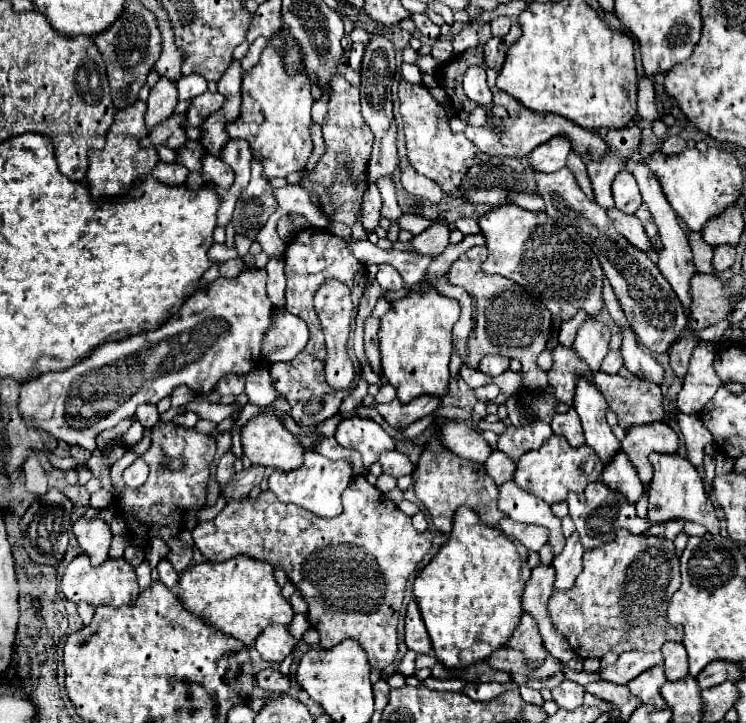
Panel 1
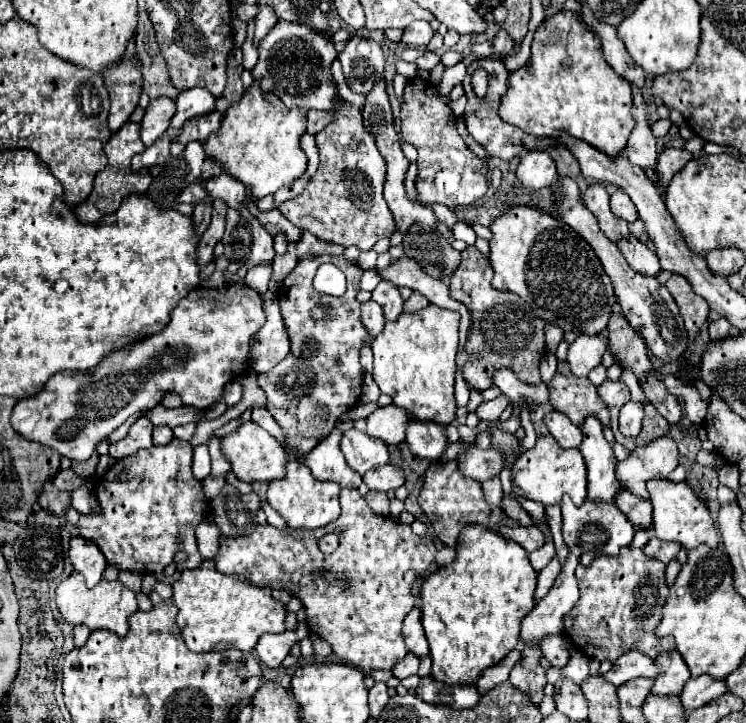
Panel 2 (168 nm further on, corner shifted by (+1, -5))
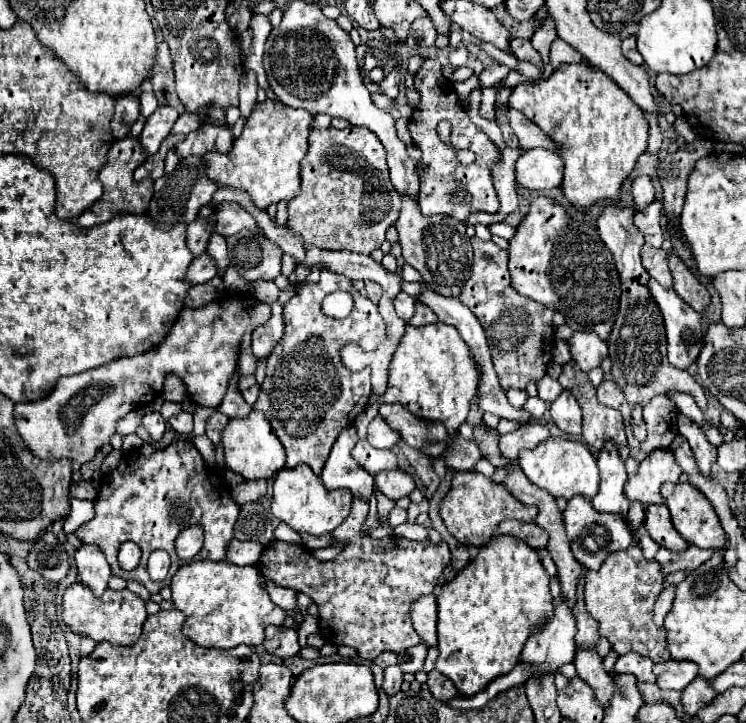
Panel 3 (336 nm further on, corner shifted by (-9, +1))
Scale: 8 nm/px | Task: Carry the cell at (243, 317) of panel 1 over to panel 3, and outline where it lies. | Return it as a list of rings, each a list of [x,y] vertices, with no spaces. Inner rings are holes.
[[[225,294],[201,308],[183,308],[177,322],[165,336],[165,342],[155,346],[153,350],[145,354],[135,354],[127,358],[119,358],[115,362],[109,362],[107,366],[99,366],[95,370],[87,370],[83,374],[73,374],[67,378],[59,378],[55,390],[47,396],[41,398],[39,402],[23,402],[15,404],[13,416],[15,416],[15,426],[29,446],[29,450],[45,460],[59,460],[59,458],[69,458],[79,464],[89,462],[97,450],[109,442],[109,438],[117,430],[117,422],[127,416],[131,410],[141,408],[141,404],[147,404],[155,398],[155,394],[161,394],[163,382],[167,372],[179,376],[189,392],[189,398],[199,404],[199,406],[213,406],[217,408],[221,400],[225,398],[229,390],[229,380],[233,378],[239,362],[239,346],[241,338],[245,332],[257,330],[261,324],[265,324],[271,318],[271,306],[265,302],[255,302],[253,306],[247,302],[247,298],[235,294]]]

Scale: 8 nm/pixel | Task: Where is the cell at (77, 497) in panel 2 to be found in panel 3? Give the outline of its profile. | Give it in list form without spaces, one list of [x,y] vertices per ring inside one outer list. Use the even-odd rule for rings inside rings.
[[[81,480],[81,482],[77,482],[77,486],[75,484],[69,486],[69,496],[79,498],[79,500],[95,500],[97,498],[97,488],[89,480]]]

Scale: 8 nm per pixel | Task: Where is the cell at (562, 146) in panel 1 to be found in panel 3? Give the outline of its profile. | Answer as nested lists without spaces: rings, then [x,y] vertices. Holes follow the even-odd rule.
[[[547,148],[527,150],[515,164],[517,182],[527,190],[559,188],[563,180],[563,160]]]

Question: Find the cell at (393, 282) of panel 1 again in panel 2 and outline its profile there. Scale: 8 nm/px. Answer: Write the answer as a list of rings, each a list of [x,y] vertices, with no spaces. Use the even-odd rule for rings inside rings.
[[[379,282],[377,288],[373,290],[373,300],[383,308],[385,320],[397,320],[399,314],[403,312],[403,298],[399,294],[399,288],[393,288],[385,282]]]

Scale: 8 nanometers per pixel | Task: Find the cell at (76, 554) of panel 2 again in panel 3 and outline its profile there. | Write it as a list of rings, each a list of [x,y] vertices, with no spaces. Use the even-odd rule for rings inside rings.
[[[99,546],[77,548],[75,562],[77,562],[81,582],[89,586],[95,596],[101,596],[107,588],[111,568],[107,566],[107,558],[103,558],[103,552],[99,550]]]

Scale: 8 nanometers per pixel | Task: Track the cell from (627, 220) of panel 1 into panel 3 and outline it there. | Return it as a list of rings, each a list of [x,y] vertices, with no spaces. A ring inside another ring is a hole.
[[[643,246],[641,250],[641,258],[643,258],[643,266],[647,270],[647,274],[651,278],[655,278],[659,284],[663,284],[665,288],[671,288],[673,286],[673,278],[671,278],[671,272],[669,272],[669,266],[667,266],[667,252],[665,250],[655,250],[651,246]]]

